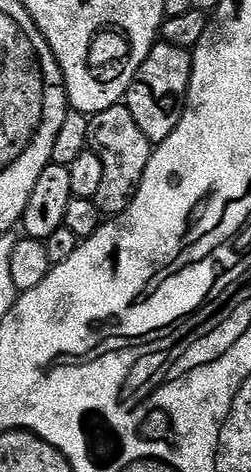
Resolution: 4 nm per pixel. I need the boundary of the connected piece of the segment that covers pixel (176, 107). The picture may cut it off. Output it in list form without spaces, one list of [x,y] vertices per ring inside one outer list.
[[[162,41],[156,42],[149,57],[145,57],[141,69],[137,69],[131,88],[127,90],[125,105],[129,113],[133,113],[133,121],[137,121],[141,133],[145,133],[152,145],[163,143],[181,121],[191,80],[191,57],[191,51],[177,49],[177,45]]]

